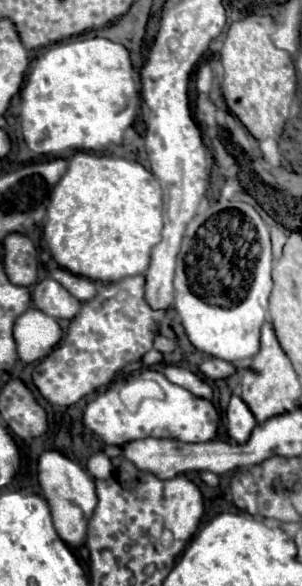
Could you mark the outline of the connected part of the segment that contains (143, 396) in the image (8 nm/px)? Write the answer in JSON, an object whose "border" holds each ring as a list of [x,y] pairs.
{"border":[[[142,369],[138,371],[138,375],[144,379],[154,379],[158,384],[147,381],[147,384],[143,384],[141,388],[135,388],[133,394],[127,394],[127,398],[121,398],[124,403],[120,401],[118,387],[116,385],[108,387],[104,393],[88,401],[84,409],[86,429],[92,429],[104,443],[110,443],[110,445],[128,443],[128,439],[142,439],[142,437],[176,437],[178,441],[184,441],[184,443],[202,443],[202,441],[214,439],[218,413],[210,401],[196,399],[190,391],[170,383],[158,371]]]}

